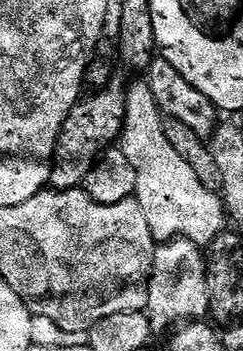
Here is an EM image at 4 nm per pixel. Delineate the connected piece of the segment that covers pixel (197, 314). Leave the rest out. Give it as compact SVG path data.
M183 239L157 244L152 260L152 274L148 277L146 312L156 331L181 323L200 323L209 316L208 267L201 246Z

